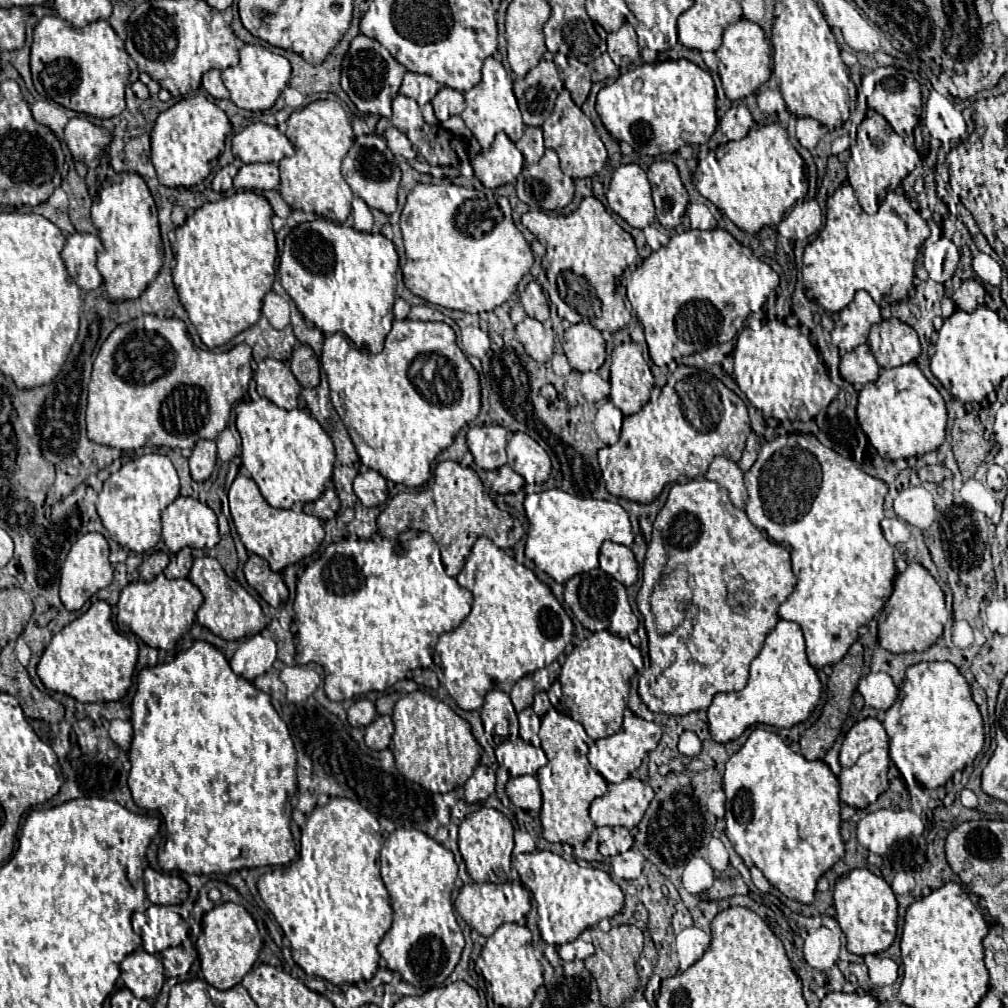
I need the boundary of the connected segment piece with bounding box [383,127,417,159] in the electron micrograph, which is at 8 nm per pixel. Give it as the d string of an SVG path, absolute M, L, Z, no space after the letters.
M395 127L387 129L383 137L385 137L385 141L387 141L387 147L389 147L395 155L401 155L401 157L405 157L405 159L415 159L415 157L417 157L417 151L415 151L415 147L411 145L411 141L409 141L401 131L397 131Z

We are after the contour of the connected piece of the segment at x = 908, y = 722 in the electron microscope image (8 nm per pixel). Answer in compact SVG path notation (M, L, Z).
M915 663L907 669L905 683L901 687L901 697L885 711L883 727L891 739L891 760L900 771L902 779L910 789L912 779L915 783L925 789L937 789L945 785L955 771L961 771L967 763L975 759L975 755L983 749L985 733L983 733L983 721L981 713L971 697L969 683L965 677L957 671L953 663Z

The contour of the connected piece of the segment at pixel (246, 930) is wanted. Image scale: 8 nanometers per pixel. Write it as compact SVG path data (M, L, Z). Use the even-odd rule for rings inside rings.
M221 903L215 905L209 913L205 913L203 933L197 941L197 953L199 953L200 967L205 975L205 981L215 989L231 989L233 985L241 983L245 973L257 961L261 947L263 941L259 937L257 925L243 905Z

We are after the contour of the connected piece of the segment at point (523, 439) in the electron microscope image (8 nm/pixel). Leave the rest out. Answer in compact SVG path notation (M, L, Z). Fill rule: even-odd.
M513 433L507 445L509 467L529 485L541 485L549 479L551 459L545 449L527 433Z

